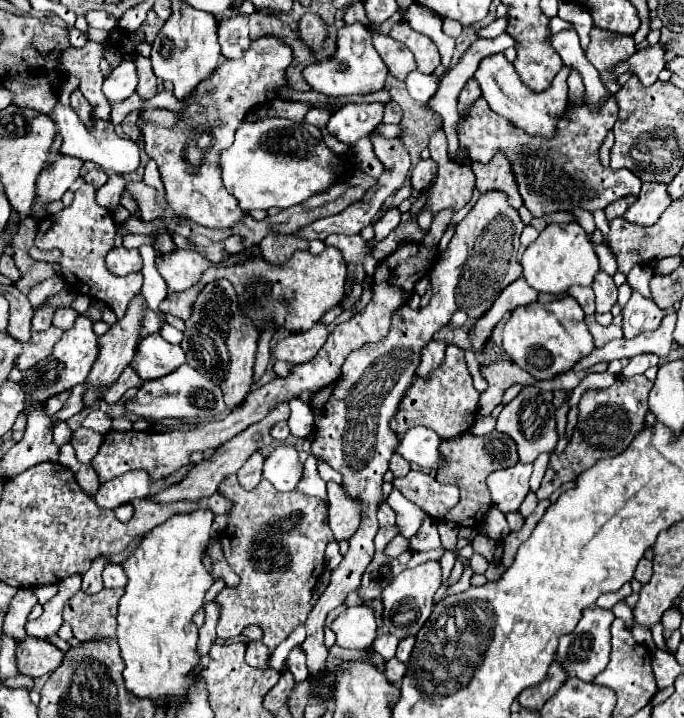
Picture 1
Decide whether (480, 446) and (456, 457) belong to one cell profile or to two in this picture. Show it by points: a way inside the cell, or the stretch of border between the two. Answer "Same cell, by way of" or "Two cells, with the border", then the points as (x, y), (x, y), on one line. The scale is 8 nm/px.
Same cell, by way of (467, 452)

